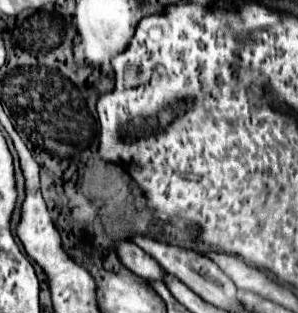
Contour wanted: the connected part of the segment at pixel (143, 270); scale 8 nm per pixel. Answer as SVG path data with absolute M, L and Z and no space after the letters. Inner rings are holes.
M122 241L118 247L118 257L120 261L136 275L148 279L148 281L164 281L166 279L166 271L162 269L162 265L150 257L148 253L144 253L136 243L128 243L128 241Z

